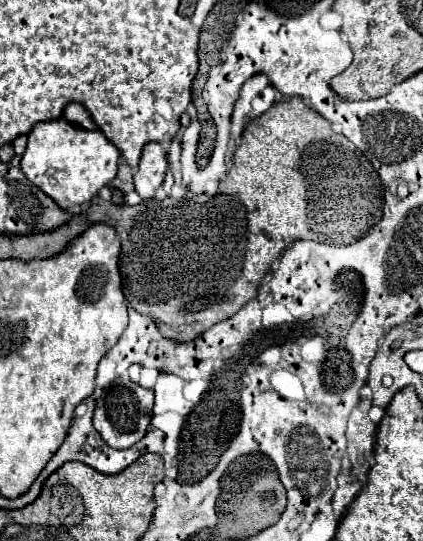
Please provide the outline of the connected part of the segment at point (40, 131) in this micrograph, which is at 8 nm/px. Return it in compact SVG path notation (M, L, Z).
M59 117L33 125L27 137L29 143L21 159L21 169L33 185L55 199L63 209L91 201L97 191L117 175L119 149L99 129L79 129Z

